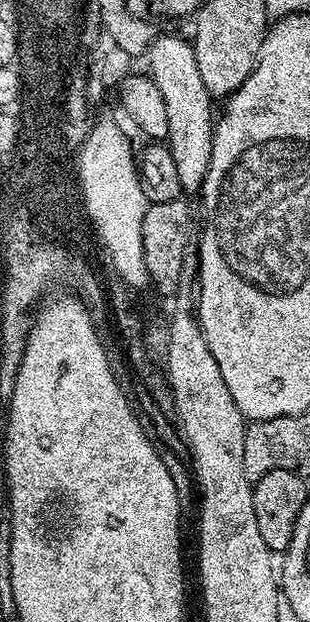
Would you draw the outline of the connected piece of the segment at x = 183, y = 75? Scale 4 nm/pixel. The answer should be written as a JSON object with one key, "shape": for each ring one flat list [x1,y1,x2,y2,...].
{"shape":[[159,36,150,41,146,49,149,75,157,90,161,90,161,99,165,101,165,118,169,118,169,130,165,141,173,154,173,163,177,165,177,175,181,178,184,193,198,193,203,187,203,179,209,170,209,158,213,154,213,134,215,120,211,116,213,98,209,90,205,90,205,82,201,78,201,70,197,70,197,58,190,39,182,40,179,36]]}

